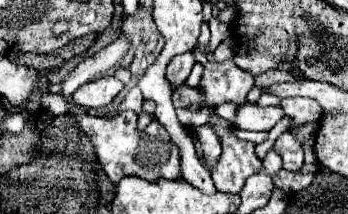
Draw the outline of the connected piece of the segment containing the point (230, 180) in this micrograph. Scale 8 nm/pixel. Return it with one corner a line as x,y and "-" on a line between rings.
216,114
210,120
214,124
216,134
220,136
222,144
222,156
218,164
214,166
212,180
216,184
218,192
238,194
244,186
246,178
252,176
252,172
260,170
260,160
256,158
254,144
244,140
238,140
232,134
232,126
224,120
220,120

